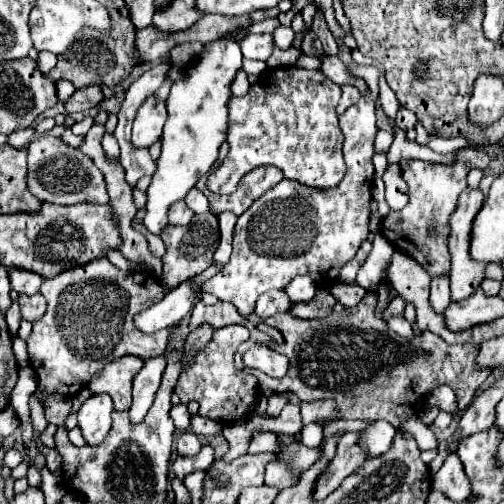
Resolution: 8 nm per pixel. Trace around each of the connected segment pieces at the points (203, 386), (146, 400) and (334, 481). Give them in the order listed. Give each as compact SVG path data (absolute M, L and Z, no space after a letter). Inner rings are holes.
M241 324L215 330L213 340L209 342L209 346L205 350L201 350L197 354L197 360L191 366L191 370L187 370L179 376L175 394L181 398L181 402L197 400L201 404L199 414L213 418L221 424L235 424L235 422L247 420L255 412L253 406L257 406L259 392L257 392L257 378L253 374L237 370L235 362L233 362L233 356L235 356L239 344L243 344L245 340L249 340L249 330Z
M157 356L157 358L145 360L145 366L133 378L133 406L129 410L129 420L133 424L141 422L149 412L155 400L155 392L161 384L163 370L165 370L165 358Z
M359 432L343 434L337 446L337 454L331 460L331 466L327 466L327 470L317 480L315 500L321 500L329 492L333 492L349 474L353 474L367 460L367 452L361 448L359 438L361 438Z

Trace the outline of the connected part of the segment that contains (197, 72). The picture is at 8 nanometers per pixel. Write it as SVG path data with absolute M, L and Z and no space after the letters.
M217 40L205 46L197 62L191 62L185 78L175 82L167 98L167 122L163 128L163 148L157 160L153 182L147 188L147 214L143 226L161 236L163 228L169 226L167 210L173 202L185 198L195 182L207 174L217 160L219 146L227 134L227 100L231 98L231 82L241 68L241 48L231 40Z

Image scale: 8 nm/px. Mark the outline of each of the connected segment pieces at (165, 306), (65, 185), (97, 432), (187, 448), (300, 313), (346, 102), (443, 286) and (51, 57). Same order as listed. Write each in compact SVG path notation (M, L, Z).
M189 278L181 286L165 294L161 302L153 304L143 314L137 314L135 324L143 332L157 332L161 328L173 326L191 312L197 296L201 294L203 294L203 284L195 284L195 280Z
M43 134L35 138L29 148L29 162L27 162L27 186L29 192L39 198L41 202L51 204L77 204L77 202L91 202L91 204L107 204L109 196L105 190L105 180L101 170L95 162L85 156L79 148L65 144L61 138L53 134Z
M93 394L79 408L79 428L89 444L99 444L111 430L113 402L107 394Z
M183 432L177 436L177 454L191 458L191 454L197 454L201 450L201 440L193 432Z
M317 290L317 296L311 300L311 302L301 302L301 304L295 304L291 314L295 314L297 318L325 318L333 312L333 298L323 292L323 290Z
M343 84L341 90L343 90L343 96L341 96L341 102L337 106L337 114L343 114L349 106L357 104L359 98L361 98L361 92L355 86L351 86L351 84Z
M447 276L431 280L429 302L431 302L433 310L437 310L437 314L443 314L447 310L447 306L451 304L451 298L449 298L449 278Z
M45 50L45 52L39 52L39 58L37 58L37 62L39 62L39 68L41 68L41 72L47 74L50 72L51 68L55 66L55 62L57 62L57 56L55 56L55 54L49 54L49 52Z

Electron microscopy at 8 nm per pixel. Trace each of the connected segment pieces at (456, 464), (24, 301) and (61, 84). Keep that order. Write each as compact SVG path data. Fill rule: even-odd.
M449 452L441 470L433 476L433 488L441 490L454 502L463 502L469 496L469 480L461 468L457 452Z
M19 294L19 306L21 306L23 318L29 322L33 322L33 320L41 318L41 314L45 314L45 298L41 294L33 294L33 296Z
M57 80L57 98L59 98L61 102L67 102L67 98L71 98L75 90L77 90L77 88L75 88L69 80Z

